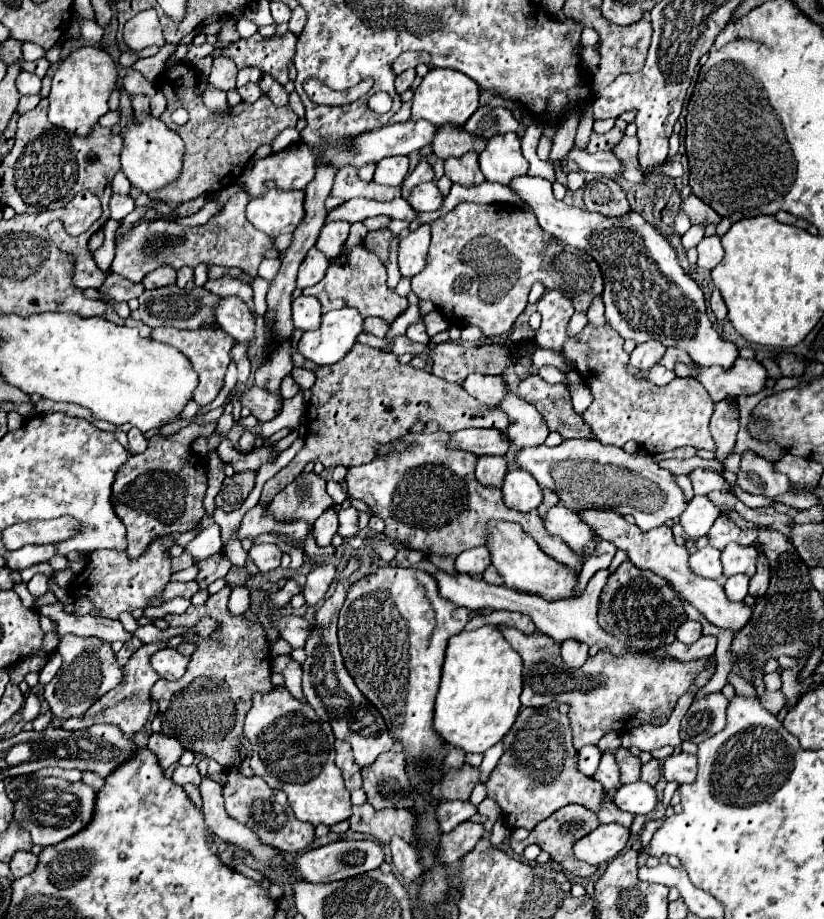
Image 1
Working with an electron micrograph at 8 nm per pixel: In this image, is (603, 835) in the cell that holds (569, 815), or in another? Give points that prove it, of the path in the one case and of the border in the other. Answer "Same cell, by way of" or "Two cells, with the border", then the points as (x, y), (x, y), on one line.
Two cells, with the border (599, 866), (578, 860), (574, 854), (573, 847), (577, 841), (580, 841), (584, 836), (596, 830), (600, 824)

